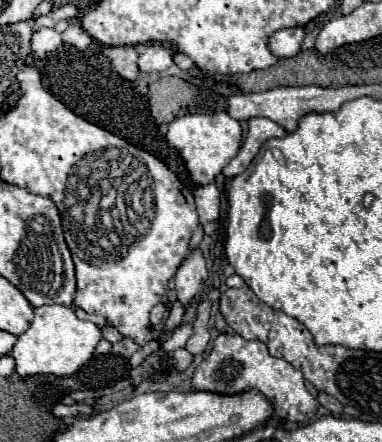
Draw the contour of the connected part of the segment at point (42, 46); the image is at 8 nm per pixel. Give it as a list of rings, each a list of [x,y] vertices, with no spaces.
[[[43,27],[41,31],[33,33],[31,43],[33,43],[33,57],[45,59],[47,53],[55,51],[61,45],[61,35],[57,31],[53,31],[53,29]]]

